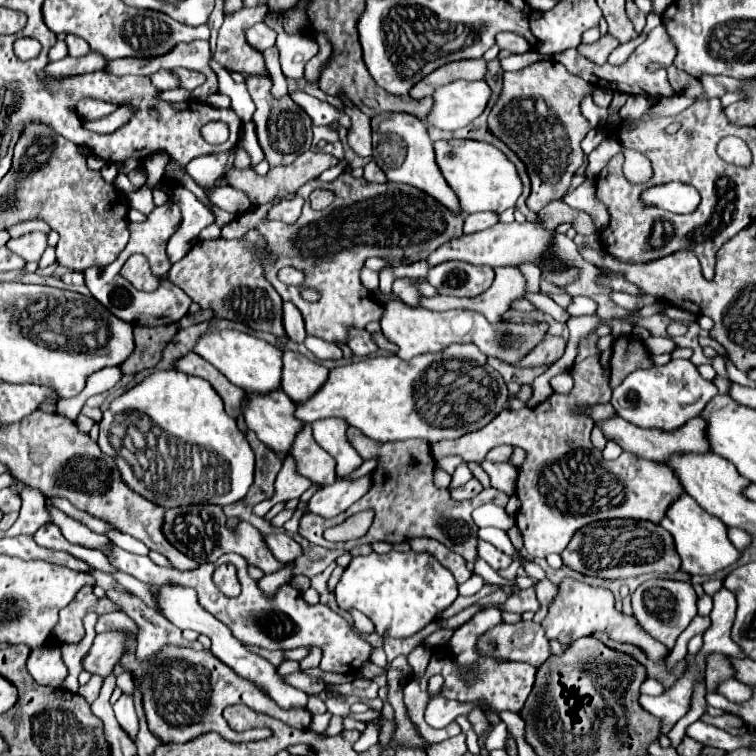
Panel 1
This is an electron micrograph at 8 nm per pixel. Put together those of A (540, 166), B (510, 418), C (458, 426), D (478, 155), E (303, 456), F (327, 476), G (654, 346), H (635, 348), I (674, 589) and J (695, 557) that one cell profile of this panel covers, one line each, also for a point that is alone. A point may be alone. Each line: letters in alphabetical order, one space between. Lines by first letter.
A
B
C
D
E F
G
H
I
J

